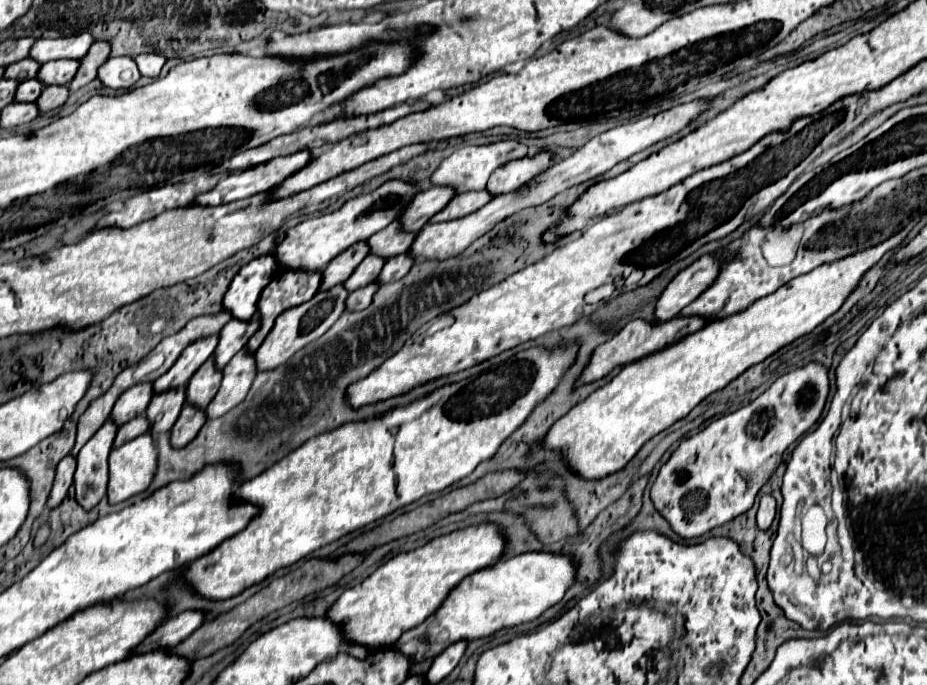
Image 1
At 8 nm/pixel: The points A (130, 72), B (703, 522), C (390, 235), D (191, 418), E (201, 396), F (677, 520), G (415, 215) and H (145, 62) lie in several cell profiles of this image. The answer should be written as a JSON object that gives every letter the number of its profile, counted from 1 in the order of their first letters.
{"A":1,"B":2,"C":3,"D":4,"E":5,"F":2,"G":6,"H":7}

